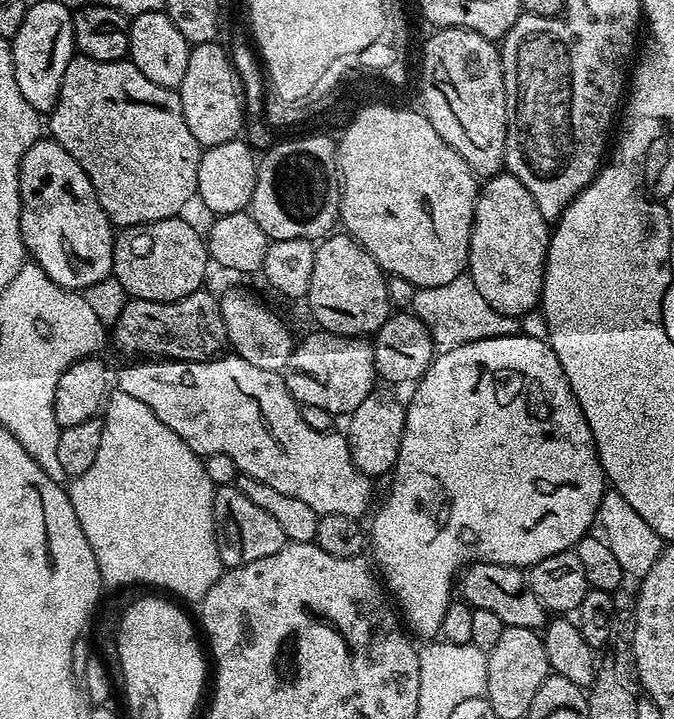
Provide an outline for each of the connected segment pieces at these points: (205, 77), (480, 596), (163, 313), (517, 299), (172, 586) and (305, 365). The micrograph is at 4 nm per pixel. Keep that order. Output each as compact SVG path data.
M213 42L198 44L191 49L185 78L178 91L186 126L190 126L190 134L194 134L201 149L213 148L241 135L246 124L246 107L240 97L240 87L242 84L227 47L223 48L220 42Z
M469 564L466 571L459 577L458 592L463 603L471 604L478 610L490 610L497 618L502 618L506 628L522 626L540 630L547 625L550 613L547 608L534 598L534 590L530 590L525 569L515 568L512 564Z
M201 290L190 294L186 298L181 300L175 300L174 302L150 302L149 300L133 300L129 299L124 305L122 314L114 321L113 330L110 332L110 340L116 343L116 348L121 352L122 355L128 356L124 358L163 358L165 360L211 360L225 351L226 345L228 344L228 335L226 334L226 326L222 322L222 314L220 313L220 302L219 299L214 295L211 296L208 290Z
M502 170L483 181L476 197L466 272L498 314L522 318L539 305L549 239L550 221L542 218L530 190L516 176Z
M116 390L109 395L102 419L102 446L98 446L94 466L68 486L82 534L86 534L90 550L94 550L101 581L105 585L153 584L173 592L168 593L173 597L181 596L176 597L181 601L203 600L222 574L212 513L214 485L206 474L203 459L166 422L161 422L146 402L138 402L138 398L130 398L125 392Z
M314 330L314 333L297 341L282 375L287 389L298 404L321 407L336 418L340 414L351 415L362 404L363 399L375 391L378 384L373 348L365 337L342 336L321 330Z

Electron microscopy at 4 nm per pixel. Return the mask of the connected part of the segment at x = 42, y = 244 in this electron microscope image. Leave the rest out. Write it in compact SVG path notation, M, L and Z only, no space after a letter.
M54 139L35 140L20 163L20 233L25 253L58 286L87 290L112 276L114 225L102 210L86 170Z

